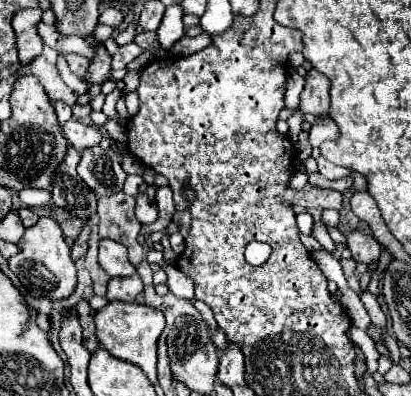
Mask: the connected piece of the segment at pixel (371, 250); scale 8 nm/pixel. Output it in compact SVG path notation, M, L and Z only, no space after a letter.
M355 229L355 231L347 233L345 239L347 239L347 247L349 247L355 261L369 265L371 261L379 259L381 245L377 243L377 239L373 235L367 235L361 229Z

